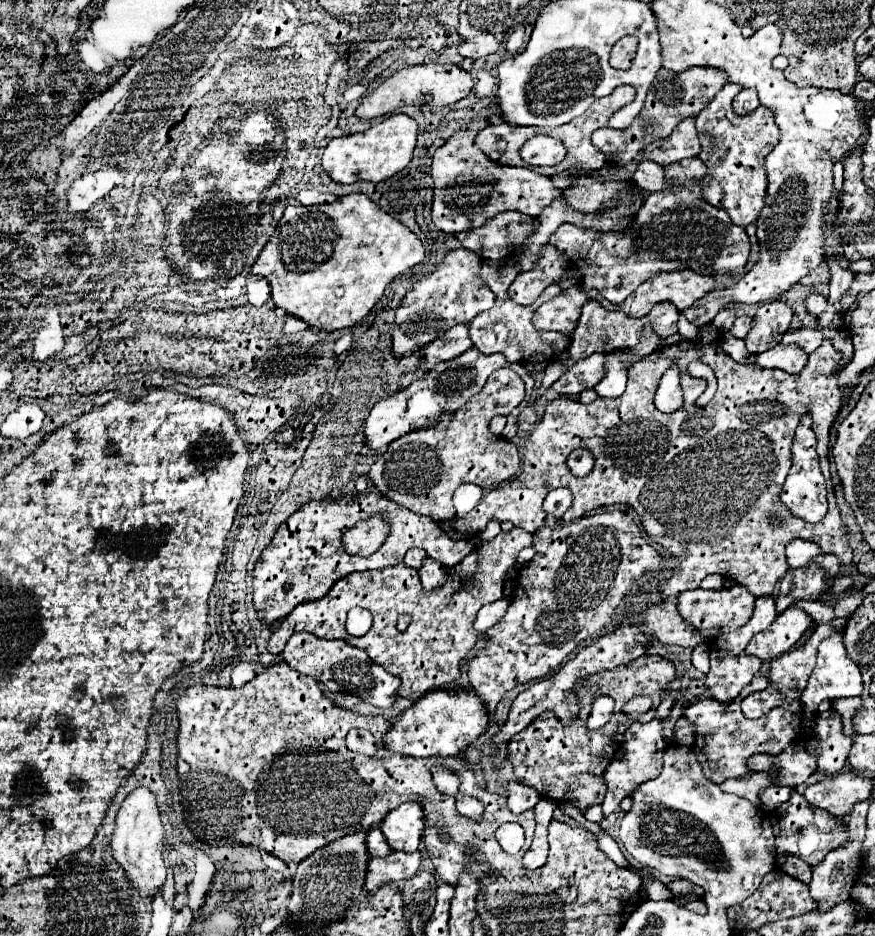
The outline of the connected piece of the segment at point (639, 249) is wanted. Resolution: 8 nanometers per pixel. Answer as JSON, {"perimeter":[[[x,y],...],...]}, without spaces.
{"perimeter":[[[686,158],[674,164],[664,166],[666,174],[674,180],[680,180],[684,188],[680,192],[658,192],[646,198],[644,206],[640,208],[634,224],[630,230],[624,234],[600,234],[592,230],[584,230],[574,224],[562,224],[548,240],[556,250],[564,252],[574,264],[574,268],[580,272],[584,278],[584,288],[596,288],[604,298],[618,302],[628,298],[640,282],[648,280],[654,274],[660,272],[674,272],[674,270],[696,270],[700,274],[716,274],[716,272],[726,272],[726,274],[740,274],[746,266],[746,258],[750,254],[750,242],[744,232],[744,228],[734,226],[728,218],[728,214],[720,208],[708,206],[704,202],[704,196],[700,194],[700,178],[704,178],[706,166],[700,158]]]}

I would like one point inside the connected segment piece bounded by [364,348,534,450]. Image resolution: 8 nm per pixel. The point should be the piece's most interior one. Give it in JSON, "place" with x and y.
{"place":[450,385]}

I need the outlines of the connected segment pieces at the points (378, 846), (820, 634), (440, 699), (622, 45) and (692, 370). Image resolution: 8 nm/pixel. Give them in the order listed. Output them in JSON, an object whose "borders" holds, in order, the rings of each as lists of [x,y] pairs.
{"borders":[[[[368,830],[366,832],[366,846],[368,846],[368,854],[370,856],[386,856],[392,850],[388,848],[388,842],[384,840],[384,836],[380,834],[380,830]]],[[[820,624],[820,626],[814,628],[812,636],[810,636],[806,642],[802,642],[802,644],[794,646],[790,652],[786,652],[786,654],[774,658],[774,660],[770,662],[770,670],[768,670],[770,686],[768,686],[766,690],[762,690],[762,692],[750,694],[750,696],[744,700],[744,716],[746,716],[746,718],[762,718],[768,710],[774,710],[776,704],[798,700],[798,698],[802,696],[804,688],[806,688],[806,682],[808,682],[812,670],[814,670],[816,666],[818,644],[820,644],[826,636],[830,636],[830,634],[832,634],[832,626],[830,626],[830,624]]],[[[432,690],[408,708],[384,736],[384,746],[406,756],[456,756],[488,730],[488,710],[474,692]]],[[[624,36],[622,40],[618,40],[612,48],[612,54],[610,54],[610,64],[618,70],[628,70],[632,66],[632,58],[636,54],[636,38],[632,36]]],[[[692,362],[692,364],[688,366],[688,374],[692,374],[694,378],[704,378],[704,380],[708,380],[708,382],[714,382],[714,380],[716,380],[716,378],[714,378],[714,372],[712,372],[708,366],[700,364],[700,362]]]]}

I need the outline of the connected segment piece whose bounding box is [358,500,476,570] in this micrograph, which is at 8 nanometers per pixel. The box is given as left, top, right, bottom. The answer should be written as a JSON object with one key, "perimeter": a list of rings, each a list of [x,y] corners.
{"perimeter":[[[388,500],[388,516],[385,517],[389,519],[389,525],[392,526],[392,528],[390,528],[390,536],[386,538],[386,542],[382,544],[382,548],[376,550],[372,556],[360,557],[362,560],[358,560],[358,562],[366,562],[366,570],[381,569],[396,565],[398,562],[404,560],[404,554],[406,554],[410,548],[414,548],[414,546],[426,550],[430,558],[434,558],[434,560],[442,562],[444,566],[452,568],[452,566],[460,564],[460,562],[476,548],[476,544],[474,544],[472,540],[458,540],[458,542],[450,540],[450,538],[438,528],[438,524],[436,524],[432,518],[420,516],[420,514],[416,514],[416,512],[404,508],[404,506],[398,506],[398,504],[392,500]]]}

